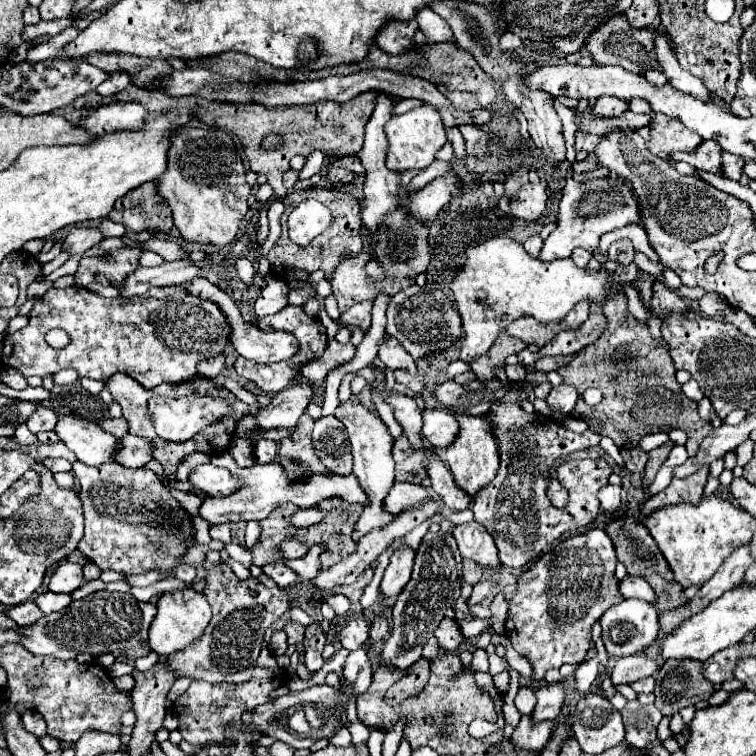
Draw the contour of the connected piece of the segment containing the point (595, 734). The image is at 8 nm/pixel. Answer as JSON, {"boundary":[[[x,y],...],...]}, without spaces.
{"boundary":[[[599,695],[583,697],[571,713],[573,737],[585,753],[601,753],[625,741],[621,713]]]}

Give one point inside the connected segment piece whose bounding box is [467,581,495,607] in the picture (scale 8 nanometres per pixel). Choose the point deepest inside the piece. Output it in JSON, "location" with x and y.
{"location":[483,588]}

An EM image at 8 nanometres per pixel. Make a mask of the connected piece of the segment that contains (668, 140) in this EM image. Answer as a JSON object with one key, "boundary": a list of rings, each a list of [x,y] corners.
{"boundary":[[[656,113],[650,124],[650,139],[647,148],[653,155],[665,157],[675,151],[695,151],[701,145],[701,137],[681,125],[678,119],[671,119],[663,113]]]}

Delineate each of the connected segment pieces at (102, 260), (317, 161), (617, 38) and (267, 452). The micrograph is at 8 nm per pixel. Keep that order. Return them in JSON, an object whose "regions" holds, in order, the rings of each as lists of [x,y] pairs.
{"regions":[[[[121,247],[115,249],[111,253],[99,255],[99,257],[91,257],[91,259],[81,259],[79,269],[75,273],[75,281],[81,287],[87,287],[89,283],[95,281],[97,275],[103,275],[109,279],[111,285],[123,285],[125,277],[131,275],[137,267],[139,267],[139,249],[129,249],[129,247]]],[[[317,149],[317,151],[313,151],[309,157],[307,157],[307,163],[303,165],[303,169],[301,169],[301,173],[299,173],[299,179],[309,179],[311,175],[315,175],[315,173],[319,173],[321,171],[321,167],[323,167],[323,151],[321,149]]],[[[623,13],[609,17],[601,27],[597,27],[593,33],[589,33],[583,51],[591,55],[591,59],[597,65],[619,65],[635,75],[645,75],[645,69],[655,69],[659,67],[657,55],[655,55],[655,37],[659,35],[659,29],[653,27],[641,27],[635,29],[627,21]]],[[[261,439],[255,443],[255,457],[259,463],[269,463],[277,455],[277,443],[269,439]]]]}

